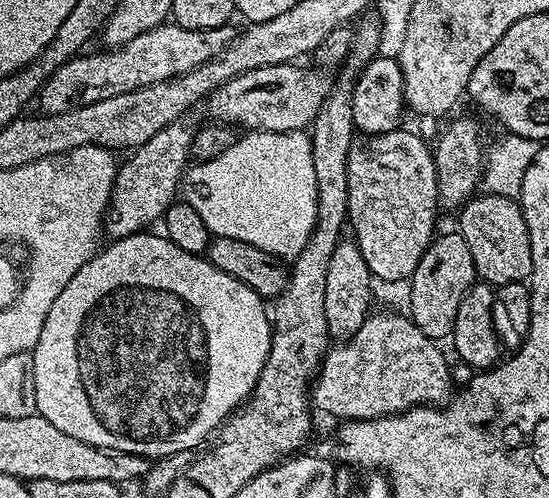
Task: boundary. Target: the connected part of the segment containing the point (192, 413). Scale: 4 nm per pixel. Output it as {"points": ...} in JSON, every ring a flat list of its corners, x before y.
{"points":[[155,231,134,233,112,240,108,249,100,248,95,256,88,259,85,267,81,267,81,271,77,271,77,275,73,275,65,287,61,287,61,295,53,299,53,307,49,307,49,315,45,315,45,323,31,358,33,380,37,383,38,416,49,419,49,423,65,431,65,435,81,439,81,443,93,443,97,447,109,447,148,459,158,459,177,451,198,450,198,445,211,432,214,434,250,398,271,350,273,321,268,306,267,309,263,306,266,305,264,298,259,297,257,291,245,287,241,279,225,275,225,271,213,267,206,256,181,251,181,247,174,245,166,235,151,232]]}

